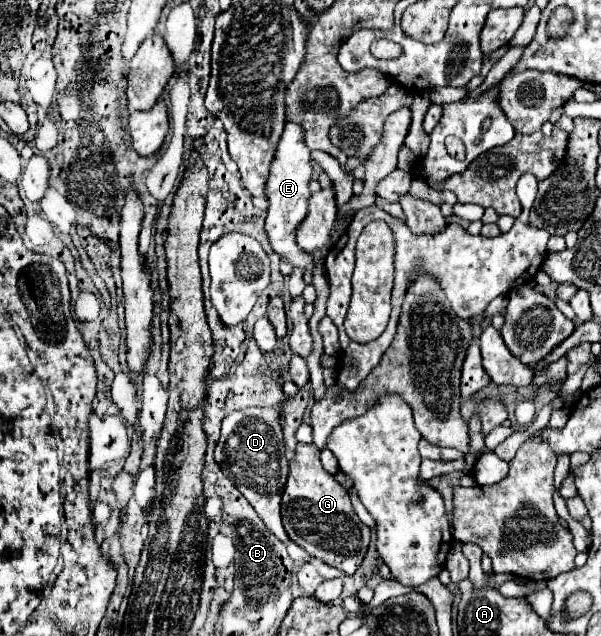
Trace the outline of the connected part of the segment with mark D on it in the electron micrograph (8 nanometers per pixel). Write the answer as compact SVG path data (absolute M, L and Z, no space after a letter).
M248 408L246 420L240 420L240 412L232 412L222 420L222 434L214 452L222 472L242 492L242 496L258 512L266 528L284 544L290 542L282 518L280 518L280 496L288 476L288 460L284 456L284 440L280 428L280 416L272 408Z

